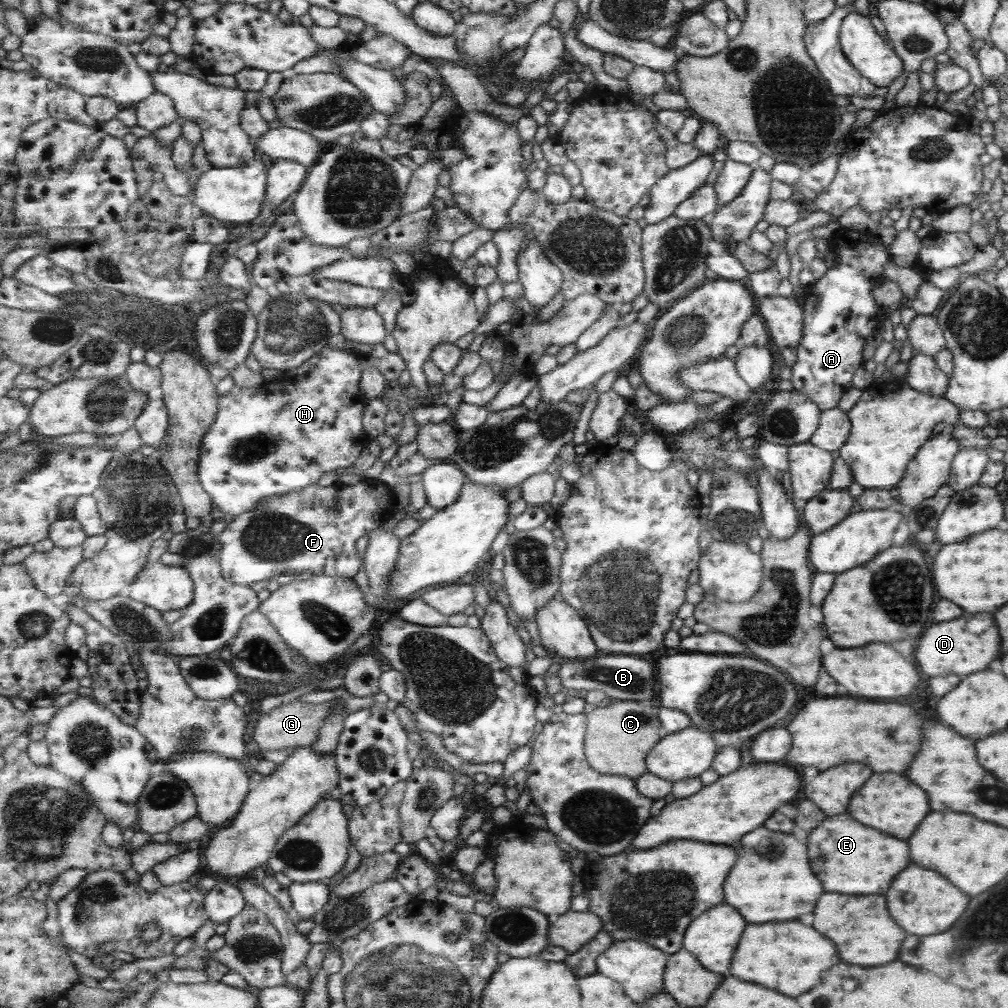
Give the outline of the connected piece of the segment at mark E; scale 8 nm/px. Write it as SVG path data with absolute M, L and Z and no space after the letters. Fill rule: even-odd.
M849 814L823 818L807 833L805 842L811 872L825 892L883 894L885 888L889 888L889 880L909 864L907 844L903 840L893 840L873 828L865 828Z

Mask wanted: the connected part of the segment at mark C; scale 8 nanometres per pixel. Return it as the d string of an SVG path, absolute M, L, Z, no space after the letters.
M617 700L606 707L592 707L586 712L588 731L585 753L589 765L602 774L627 776L635 780L648 773L647 756L665 737L660 709L653 700Z

